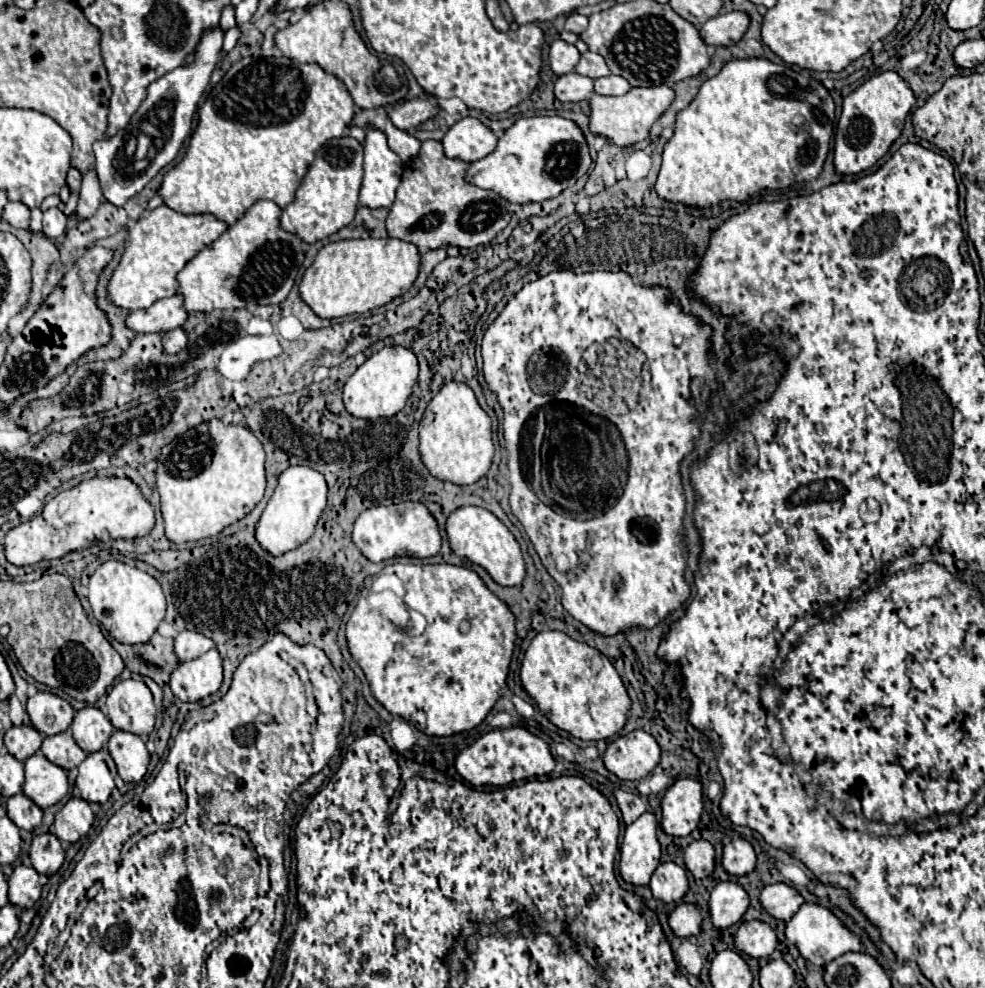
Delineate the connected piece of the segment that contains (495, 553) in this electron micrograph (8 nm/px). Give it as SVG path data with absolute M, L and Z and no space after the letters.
M474 505L456 509L454 513L450 513L450 517L446 521L446 533L450 539L452 551L460 557L466 557L466 559L482 565L498 585L512 587L512 585L522 583L522 579L526 575L526 565L524 565L520 543L516 541L512 531L488 509L474 507Z

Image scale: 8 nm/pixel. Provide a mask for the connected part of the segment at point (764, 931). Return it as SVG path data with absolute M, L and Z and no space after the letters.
M744 921L736 933L736 947L754 959L770 957L776 945L776 931L764 921Z

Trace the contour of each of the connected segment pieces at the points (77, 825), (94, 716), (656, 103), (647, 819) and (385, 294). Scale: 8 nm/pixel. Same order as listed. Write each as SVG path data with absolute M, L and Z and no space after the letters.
M72 797L54 819L54 835L64 843L76 843L92 827L94 813L84 799Z
M88 705L80 711L76 711L76 715L74 715L72 735L78 743L78 747L84 749L86 753L100 751L108 743L112 731L114 731L112 723L98 707Z
M658 85L658 87L632 87L626 95L622 97L606 97L606 95L594 95L590 99L592 111L590 111L590 131L596 135L608 137L612 143L620 147L628 147L634 143L640 143L648 137L650 127L654 121L670 107L674 101L674 89L668 85Z
M646 811L626 827L620 845L620 875L626 883L648 885L654 869L660 863L660 843L656 837L656 817Z
M348 239L324 245L312 267L300 281L300 297L318 317L342 317L378 309L392 299L404 295L420 273L420 251L416 245L384 239Z

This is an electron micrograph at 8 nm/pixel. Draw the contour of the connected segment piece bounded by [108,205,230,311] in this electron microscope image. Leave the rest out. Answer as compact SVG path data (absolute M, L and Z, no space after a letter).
M162 205L154 211L142 215L130 229L128 229L128 247L122 255L120 265L116 267L110 285L108 297L114 305L124 309L144 309L150 307L154 301L172 297L178 293L178 271L204 247L214 243L230 225L210 217L208 213L202 215L182 215L174 213L174 209Z

